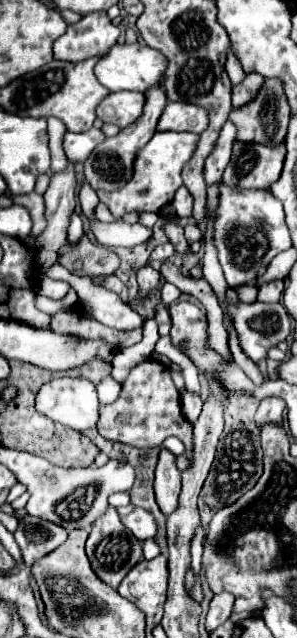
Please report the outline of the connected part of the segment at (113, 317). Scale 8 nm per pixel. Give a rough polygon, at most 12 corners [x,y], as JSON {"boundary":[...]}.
{"boundary":[[55,266],[49,276],[75,288],[93,320],[123,332],[143,326],[141,316],[93,278]]}

